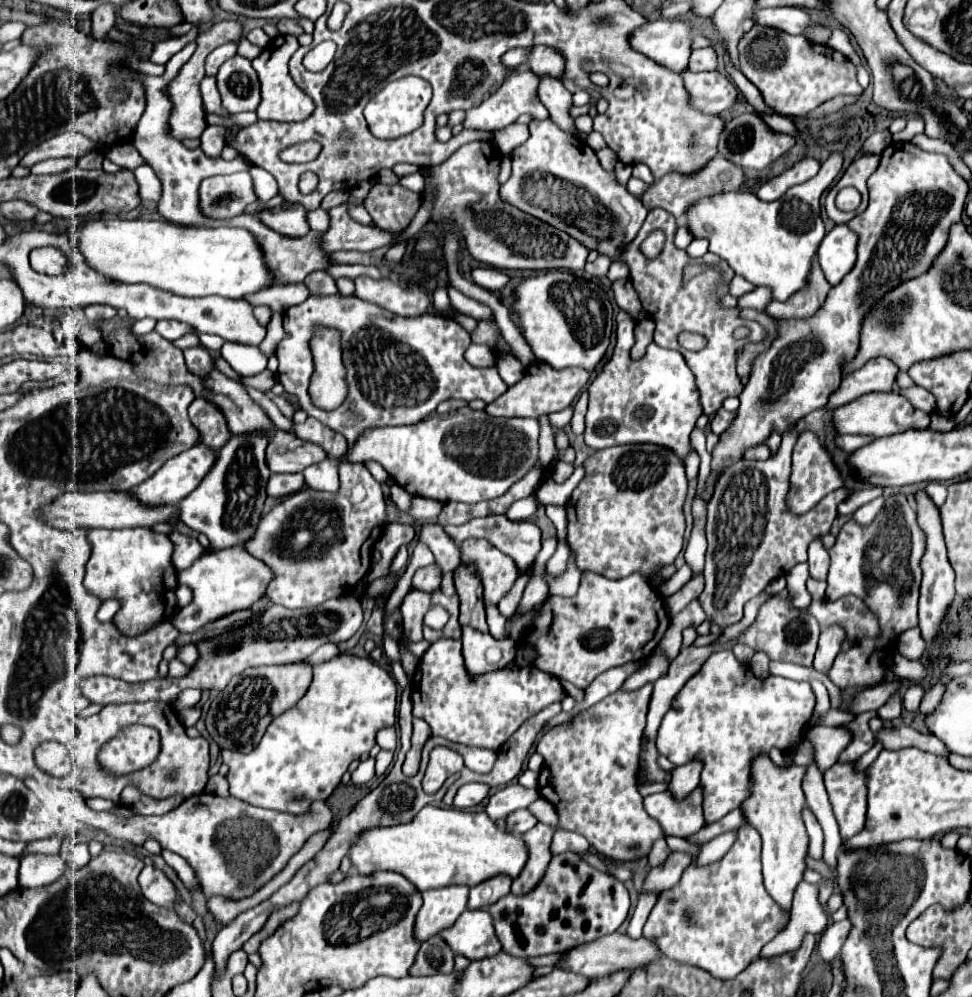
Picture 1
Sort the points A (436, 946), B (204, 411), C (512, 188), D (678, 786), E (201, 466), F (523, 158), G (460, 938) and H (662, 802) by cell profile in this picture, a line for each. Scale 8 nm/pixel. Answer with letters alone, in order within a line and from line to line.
A
B
C F
D
E
G
H

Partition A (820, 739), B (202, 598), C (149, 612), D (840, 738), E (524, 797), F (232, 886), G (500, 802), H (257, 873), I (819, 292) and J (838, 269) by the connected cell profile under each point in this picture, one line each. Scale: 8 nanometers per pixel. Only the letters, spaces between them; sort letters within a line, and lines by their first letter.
A D
B
C
E G
F H
I
J

